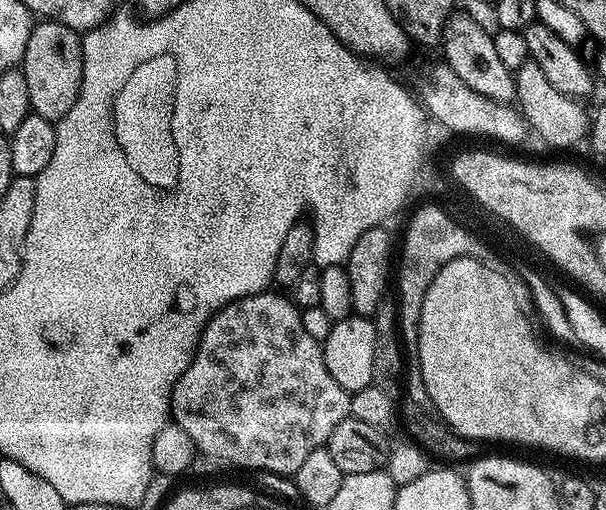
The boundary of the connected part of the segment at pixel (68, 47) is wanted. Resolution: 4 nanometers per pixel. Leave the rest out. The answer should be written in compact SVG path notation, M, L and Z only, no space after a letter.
M42 19L34 23L19 65L19 71L27 78L27 94L31 94L32 115L56 122L63 119L71 106L75 106L75 98L79 98L83 82L81 42L82 37L77 30L61 25L58 21Z

